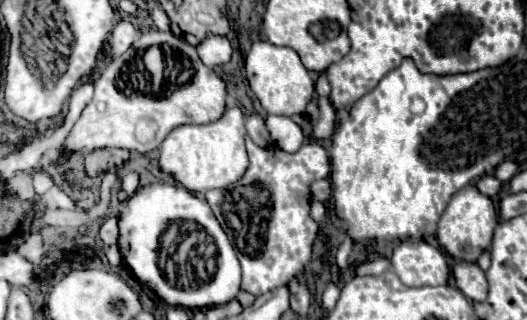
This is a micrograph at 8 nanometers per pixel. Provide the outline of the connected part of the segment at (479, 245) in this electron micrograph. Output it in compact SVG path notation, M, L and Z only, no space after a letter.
M466 186L452 194L452 198L438 222L438 242L456 260L476 262L478 256L490 246L496 224L498 224L498 220L496 220L496 210L492 206L492 200L484 194L480 194L480 190L476 186Z

